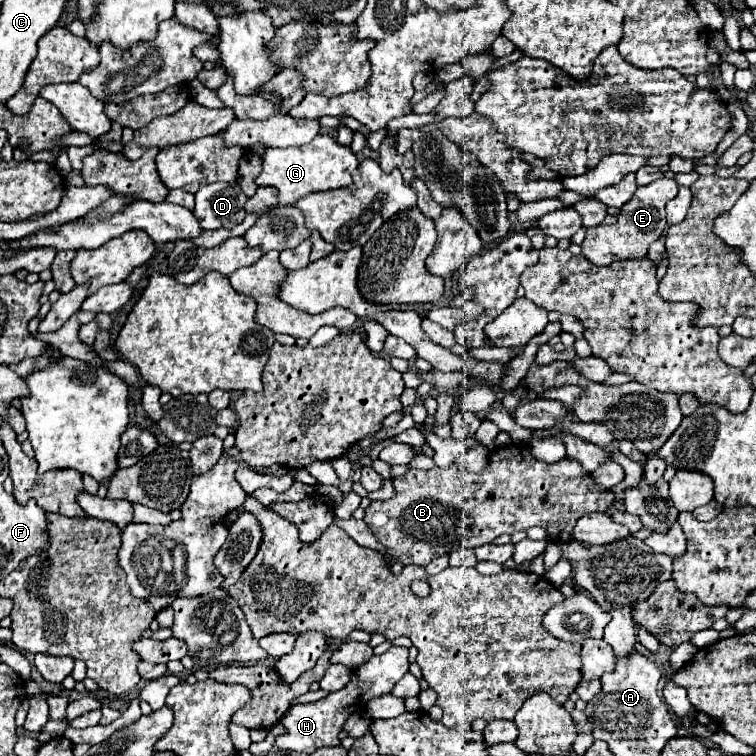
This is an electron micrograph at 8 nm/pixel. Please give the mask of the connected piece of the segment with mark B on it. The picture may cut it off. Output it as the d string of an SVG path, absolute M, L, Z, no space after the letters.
M511 442L507 446L495 448L489 456L487 466L471 474L457 464L449 468L431 468L431 470L413 470L405 472L399 478L393 478L395 494L383 502L371 502L365 510L365 522L373 530L375 538L387 546L387 558L399 560L401 564L417 564L427 566L433 558L451 554L459 548L477 548L481 544L493 542L501 534L513 534L517 530L527 530L531 526L541 526L547 530L547 538L555 544L571 542L573 528L577 520L589 512L605 512L615 504L615 494L603 486L599 486L593 476L571 458L563 458L559 462L543 462L531 454L529 442Z

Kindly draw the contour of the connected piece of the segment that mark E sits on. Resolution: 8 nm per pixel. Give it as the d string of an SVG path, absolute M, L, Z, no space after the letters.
M659 178L649 186L637 188L633 198L621 208L615 220L607 220L595 228L587 228L587 236L581 244L583 254L597 266L609 266L611 262L625 258L643 258L649 244L665 234L665 204L677 196L677 190L677 182L667 178Z

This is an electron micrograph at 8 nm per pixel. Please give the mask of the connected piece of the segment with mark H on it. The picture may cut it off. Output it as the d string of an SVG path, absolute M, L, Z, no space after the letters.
M391 646L385 654L381 656L371 656L363 666L353 670L349 684L343 690L327 694L323 700L313 702L313 704L299 704L291 706L291 710L281 718L281 724L285 726L285 734L279 735L274 747L281 750L293 750L293 752L303 752L311 754L313 750L321 746L339 746L341 738L339 734L343 732L343 724L347 718L357 712L359 708L367 706L369 700L381 694L389 694L395 684L409 672L409 662L407 662L407 648Z

